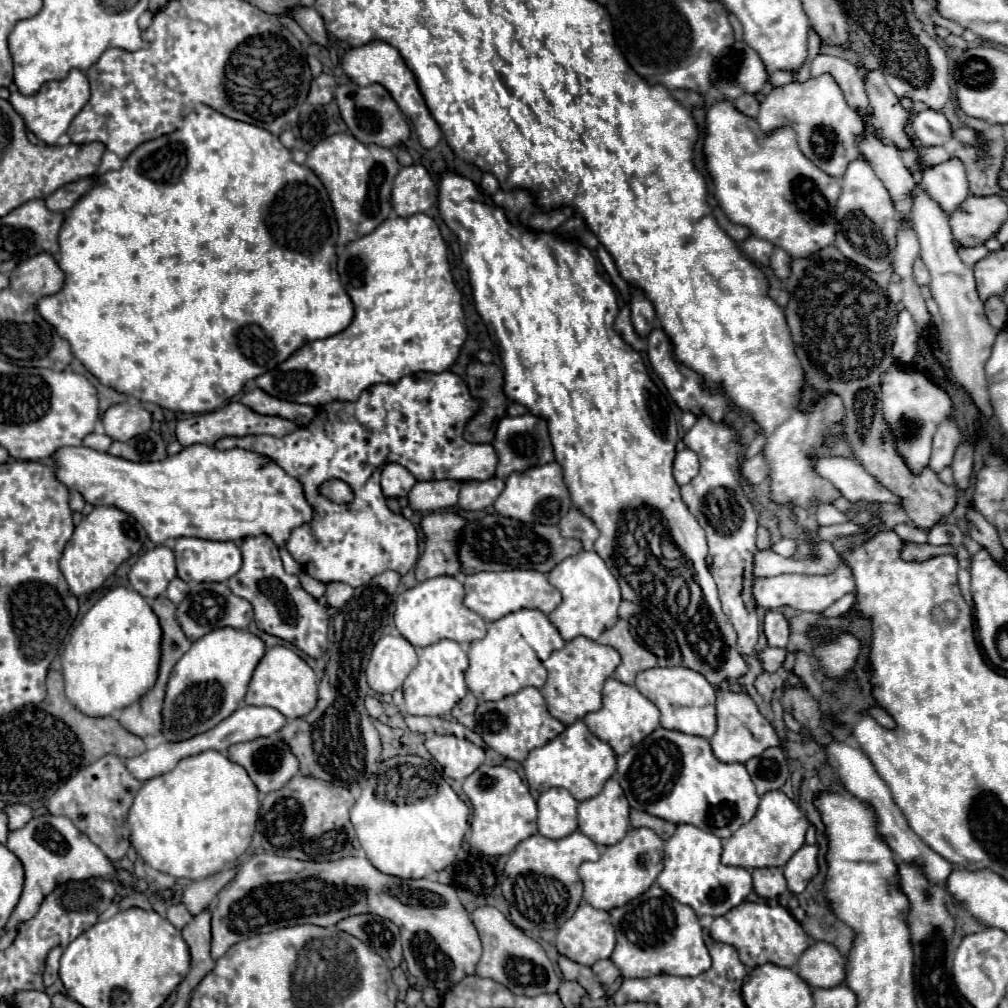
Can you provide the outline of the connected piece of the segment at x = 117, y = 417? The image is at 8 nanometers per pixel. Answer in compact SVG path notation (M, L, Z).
M125 402L107 408L101 422L111 440L127 442L151 428L151 412L139 404Z

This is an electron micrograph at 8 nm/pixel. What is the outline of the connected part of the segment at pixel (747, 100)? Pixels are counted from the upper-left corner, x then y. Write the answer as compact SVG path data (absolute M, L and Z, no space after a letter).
M743 94L741 98L737 98L737 100L733 102L733 106L735 106L741 114L747 114L747 116L751 116L751 118L755 118L757 112L759 112L759 102L757 102L757 98L755 98L753 94Z

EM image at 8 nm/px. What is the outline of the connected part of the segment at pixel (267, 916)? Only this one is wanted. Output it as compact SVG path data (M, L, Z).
M255 854L243 862L235 878L215 896L211 908L211 956L221 958L233 944L253 938L255 934L273 932L277 928L315 924L315 926L335 926L343 918L355 914L375 914L387 918L399 926L403 956L409 972L423 980L423 984L433 986L441 992L453 988L465 976L475 974L475 966L481 958L481 940L469 918L469 912L457 898L453 886L433 882L429 878L401 880L379 872L367 858L339 858L335 862L299 862L297 858L279 858L277 854Z

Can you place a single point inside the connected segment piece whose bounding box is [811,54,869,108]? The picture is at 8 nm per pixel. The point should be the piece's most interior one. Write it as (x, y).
(846, 75)

